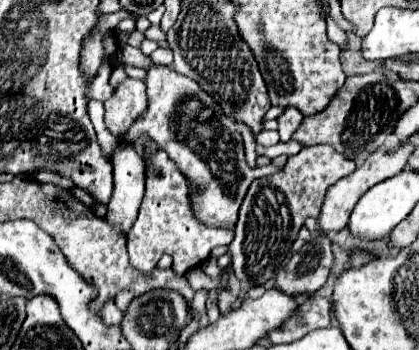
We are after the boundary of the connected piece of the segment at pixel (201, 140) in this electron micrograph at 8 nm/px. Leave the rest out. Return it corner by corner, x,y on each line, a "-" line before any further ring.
150,64
146,72
144,82
148,108
146,114
130,128
128,138
134,140
140,136
140,132
148,134
180,166
180,170
188,176
190,186
202,190
200,196
192,196
198,220
214,228
234,228
238,208
252,180
276,174
282,168
272,164
254,170
248,168
236,122
226,118
218,102
208,98
208,94
196,82
192,82
192,78
178,74
170,66
158,64

